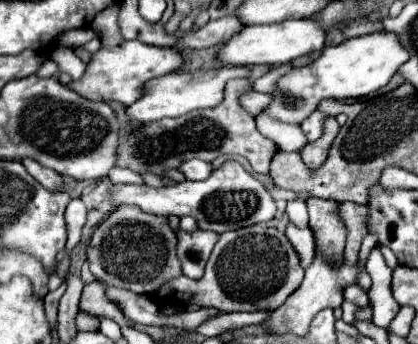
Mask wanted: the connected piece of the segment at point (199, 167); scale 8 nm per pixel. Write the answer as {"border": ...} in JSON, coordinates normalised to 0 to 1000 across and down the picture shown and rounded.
{"border":[[[447,465],[428,483],[428,494],[447,523],[490,523],[510,500],[510,483],[486,465]]]}

